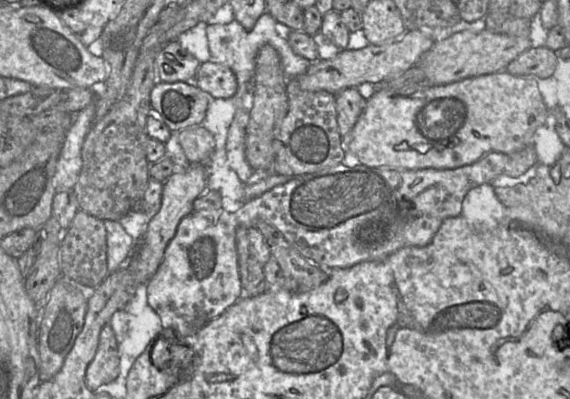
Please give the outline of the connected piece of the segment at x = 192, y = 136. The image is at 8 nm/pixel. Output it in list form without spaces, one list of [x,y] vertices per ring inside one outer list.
[[[203,125],[182,129],[179,133],[179,143],[191,164],[206,163],[216,146],[213,134]]]

